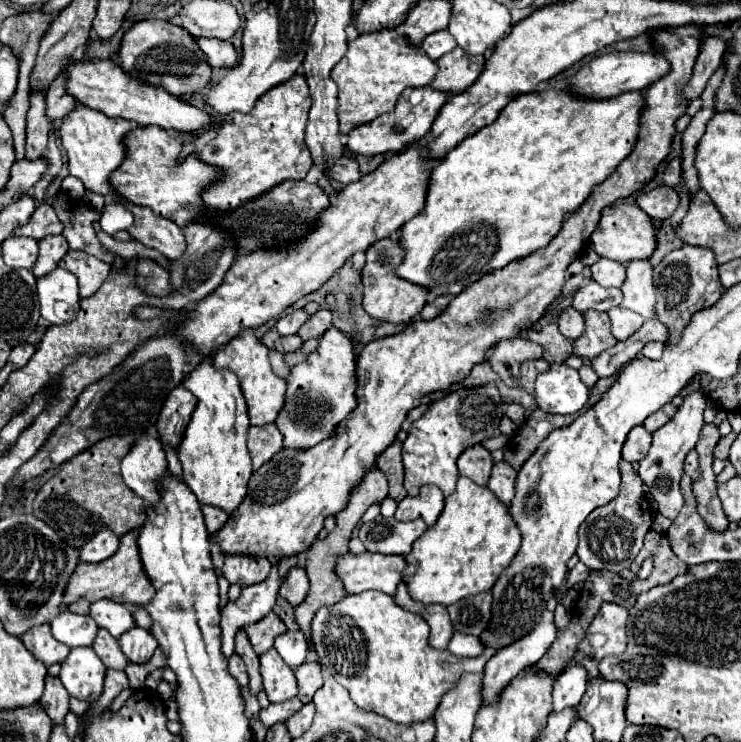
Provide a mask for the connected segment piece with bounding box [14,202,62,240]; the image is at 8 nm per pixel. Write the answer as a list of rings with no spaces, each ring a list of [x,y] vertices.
[[[44,202],[30,216],[28,224],[14,230],[14,236],[28,236],[34,240],[42,240],[48,234],[62,234],[62,224],[54,212],[54,208]]]

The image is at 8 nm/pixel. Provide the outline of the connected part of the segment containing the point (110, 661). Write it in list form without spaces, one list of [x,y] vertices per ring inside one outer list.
[[[104,628],[98,630],[98,636],[92,644],[92,650],[98,654],[98,658],[104,662],[106,668],[114,668],[114,670],[124,670],[128,660],[122,654],[118,640],[114,636],[108,636],[108,632],[104,632]]]

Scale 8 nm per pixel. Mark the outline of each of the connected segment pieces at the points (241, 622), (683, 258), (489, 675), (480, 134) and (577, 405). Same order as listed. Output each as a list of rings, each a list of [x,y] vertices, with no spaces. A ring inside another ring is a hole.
[[[274,564],[270,576],[264,582],[246,586],[244,592],[240,592],[240,600],[222,608],[222,652],[226,658],[230,658],[234,652],[236,632],[242,630],[246,624],[254,624],[268,612],[272,612],[278,586],[278,566]]]
[[[682,246],[680,250],[672,250],[668,256],[664,256],[664,260],[654,268],[654,286],[656,286],[656,318],[668,326],[670,342],[676,342],[680,338],[680,332],[686,328],[694,312],[712,306],[724,294],[724,288],[718,280],[718,264],[714,260],[714,252],[710,248],[698,246]]]
[[[544,610],[544,616],[540,618],[540,624],[536,624],[536,628],[532,628],[532,632],[528,632],[528,636],[516,640],[516,644],[510,644],[508,648],[502,648],[496,656],[492,656],[492,658],[486,662],[486,668],[484,668],[482,702],[484,702],[484,704],[496,702],[496,698],[498,698],[500,692],[506,688],[506,684],[508,684],[512,678],[516,678],[522,668],[536,664],[536,662],[548,652],[548,648],[550,648],[552,642],[556,640],[556,632],[558,632],[558,630],[556,630],[556,626],[554,626],[554,612]]]
[[[548,90],[510,100],[492,124],[464,138],[432,168],[424,208],[400,230],[398,242],[406,254],[396,268],[396,276],[426,288],[432,296],[458,296],[484,274],[544,248],[562,228],[564,218],[580,208],[592,188],[602,184],[632,152],[642,106],[640,92],[596,102],[576,98],[566,90]]]
[[[560,364],[536,378],[534,398],[536,408],[546,414],[572,414],[586,404],[588,388],[580,380],[578,370]]]

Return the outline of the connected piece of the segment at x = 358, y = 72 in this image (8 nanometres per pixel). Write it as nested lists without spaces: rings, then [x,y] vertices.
[[[392,28],[360,34],[348,42],[346,56],[332,68],[332,80],[338,86],[338,122],[340,132],[348,134],[364,122],[372,122],[384,112],[392,112],[398,96],[406,88],[428,86],[436,76],[438,66],[422,48],[412,48],[408,40]]]

